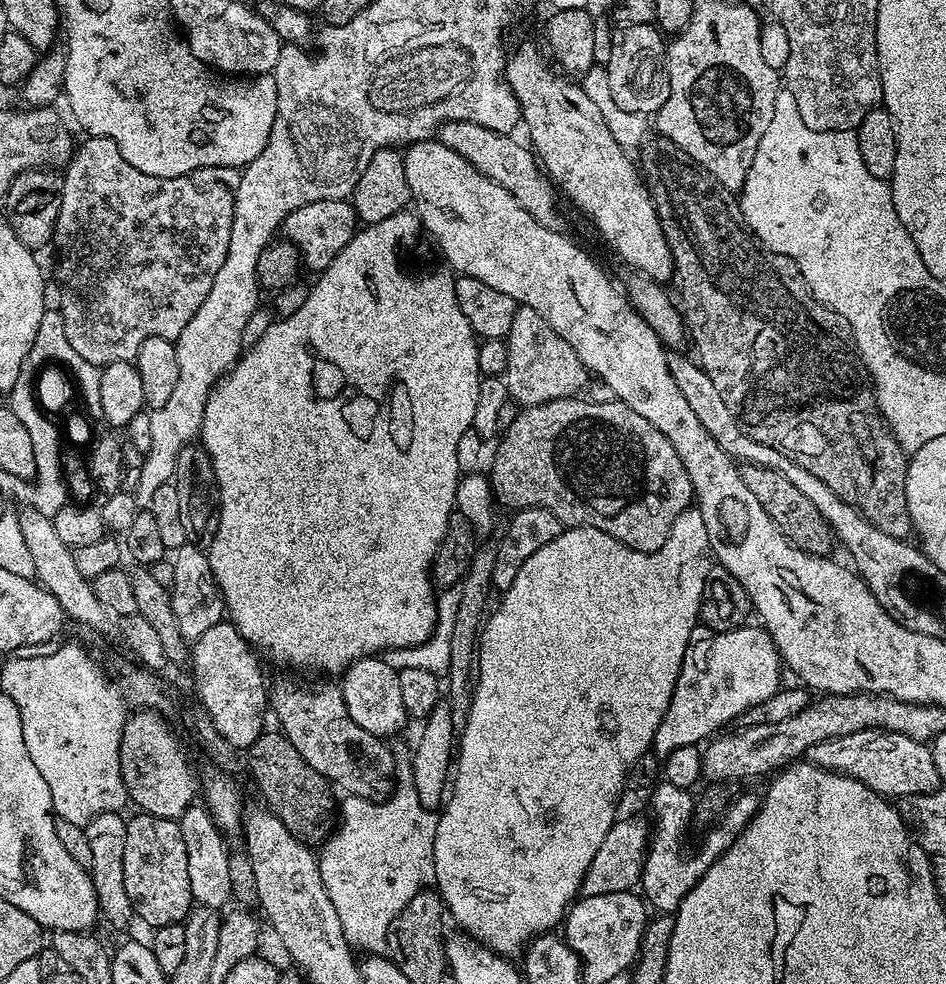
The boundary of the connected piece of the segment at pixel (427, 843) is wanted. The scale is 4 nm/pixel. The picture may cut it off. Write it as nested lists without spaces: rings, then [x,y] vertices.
[[[407,761],[397,763],[397,782],[387,800],[372,801],[347,795],[340,804],[342,820],[326,840],[318,854],[319,873],[330,902],[338,913],[347,942],[357,951],[383,955],[388,948],[388,928],[394,918],[414,898],[415,894],[431,885],[433,870],[433,844],[439,817],[428,810],[418,798]]]

